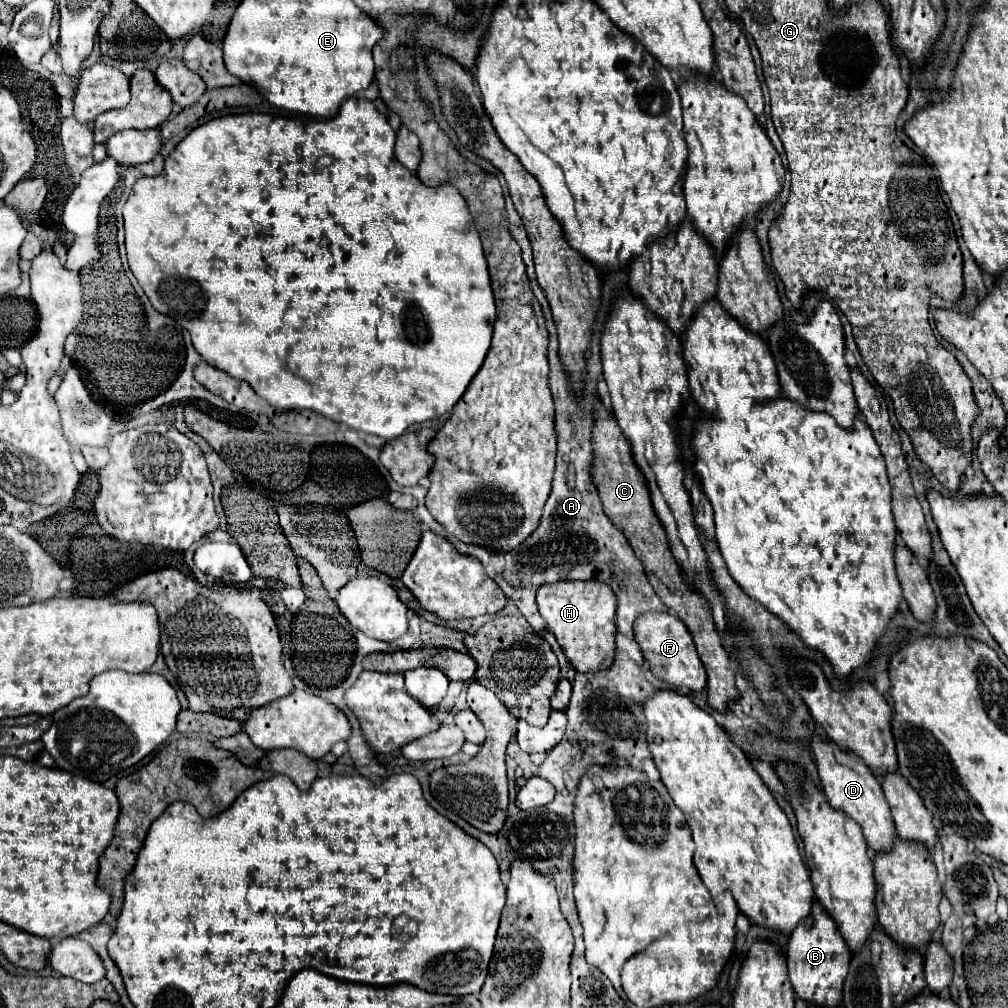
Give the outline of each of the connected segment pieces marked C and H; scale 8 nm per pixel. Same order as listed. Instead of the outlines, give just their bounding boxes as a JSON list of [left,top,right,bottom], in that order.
[[593,403,739,713],[537,581,615,673]]

